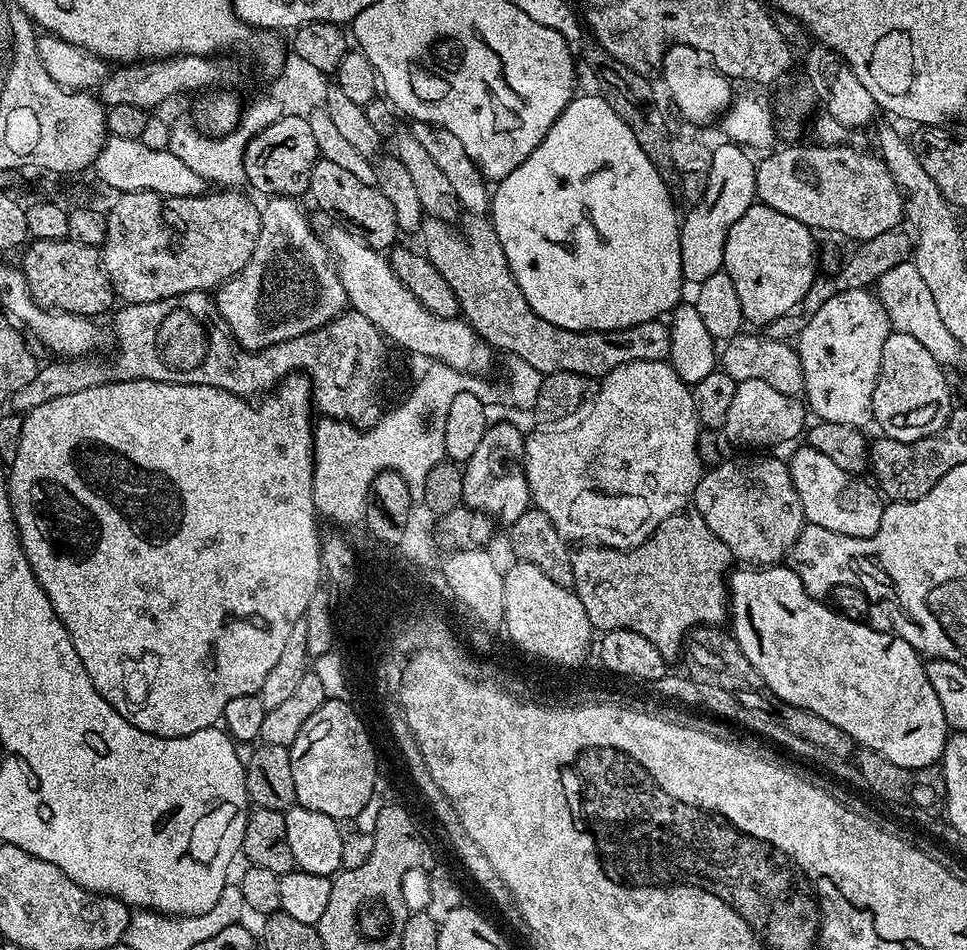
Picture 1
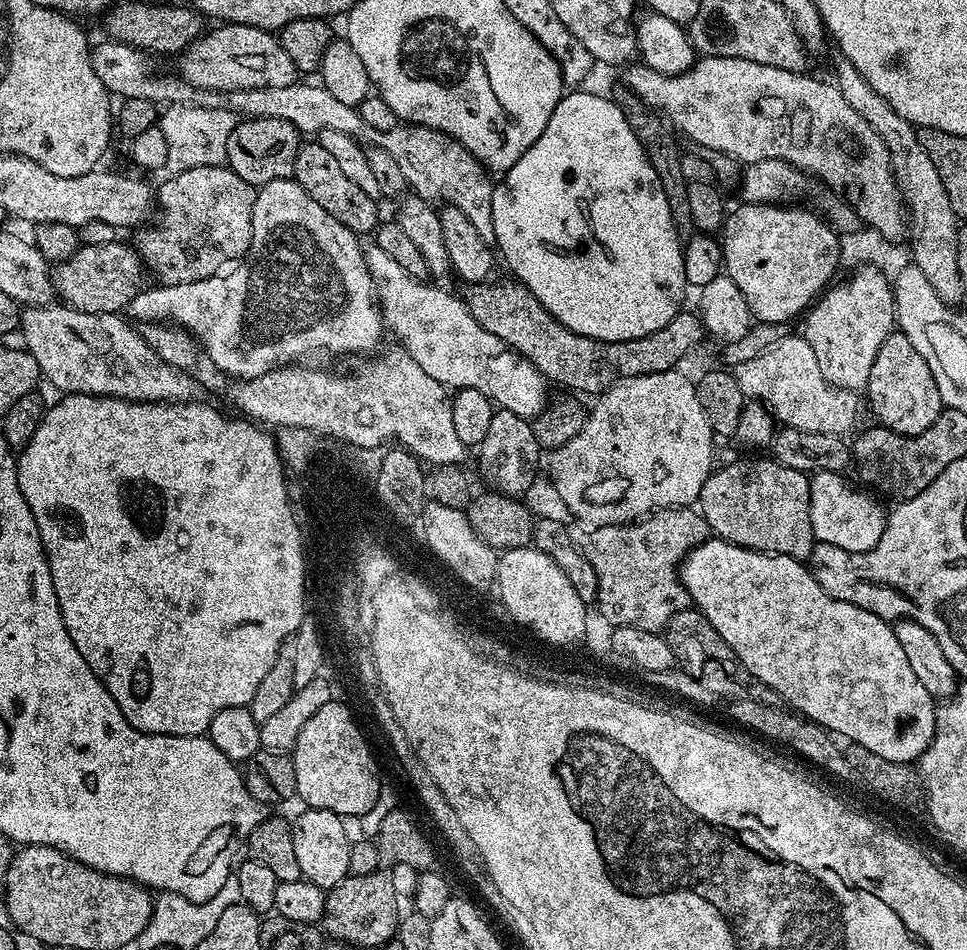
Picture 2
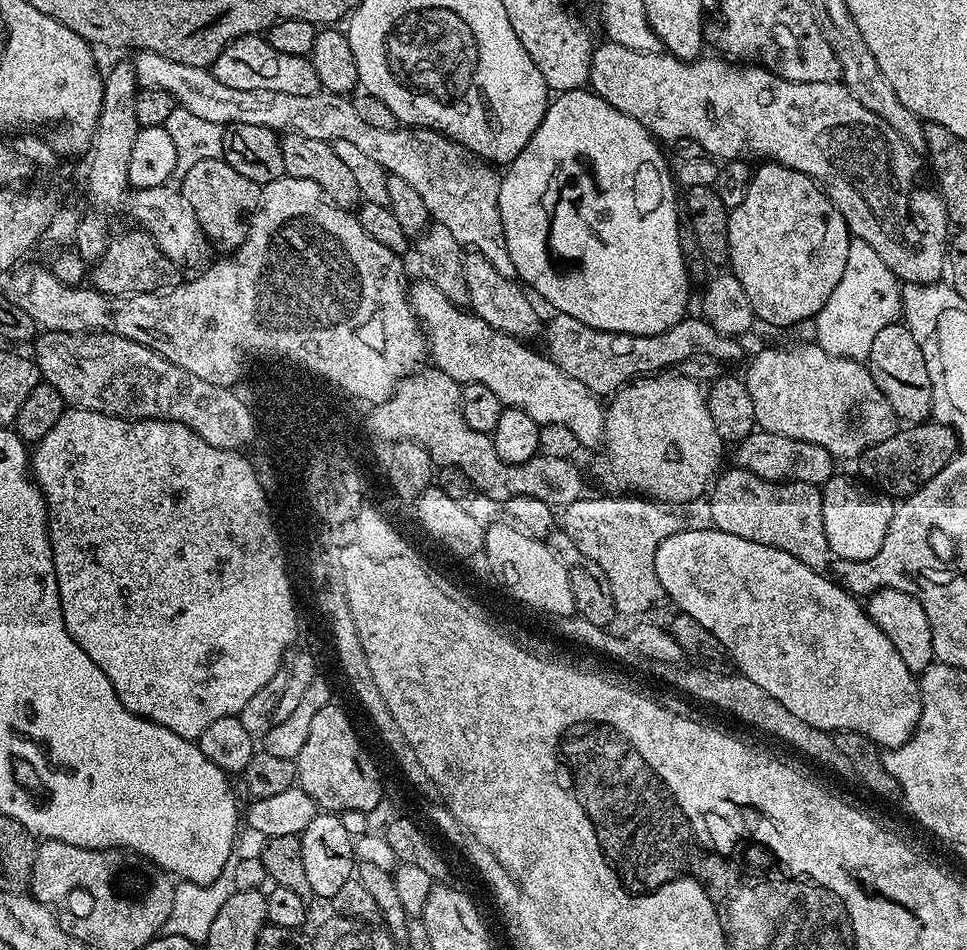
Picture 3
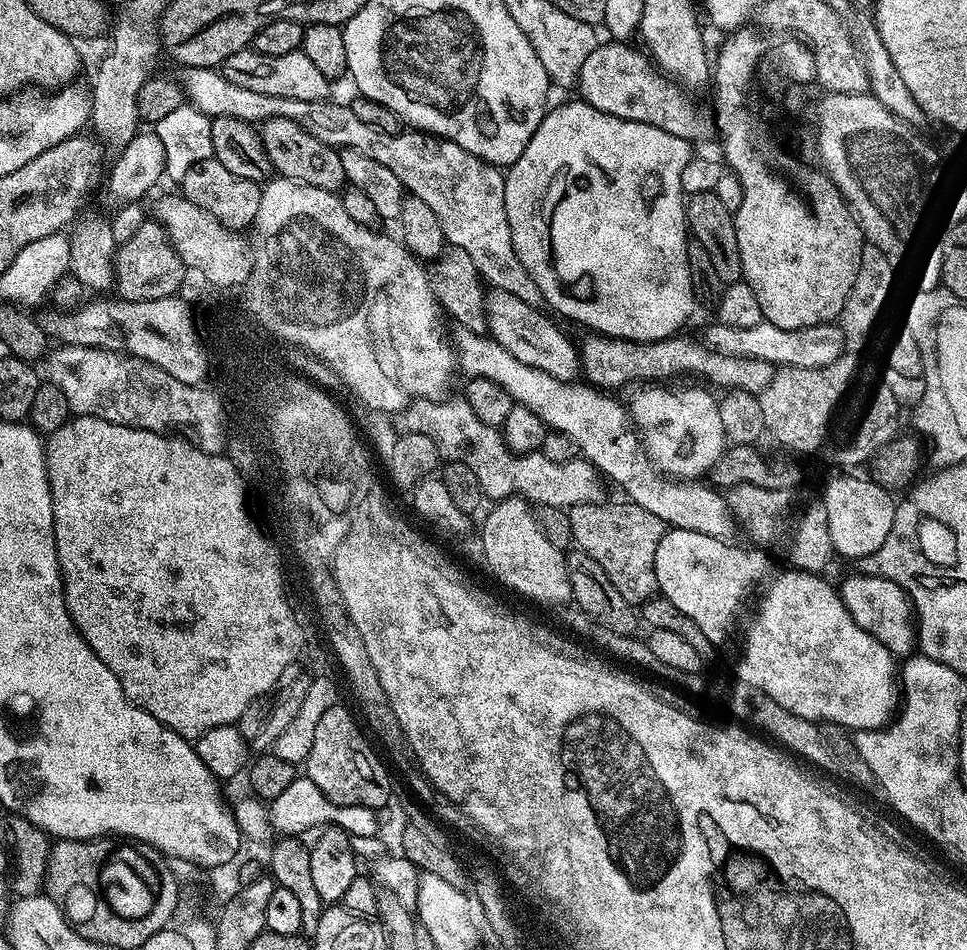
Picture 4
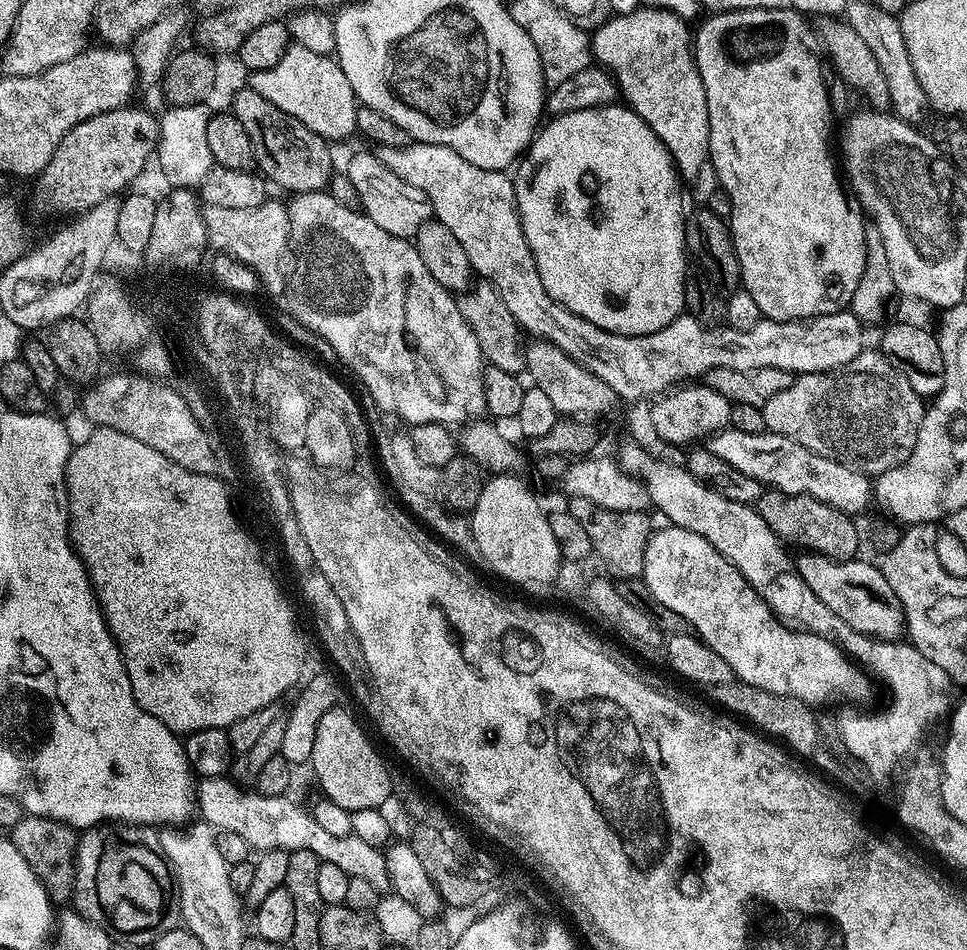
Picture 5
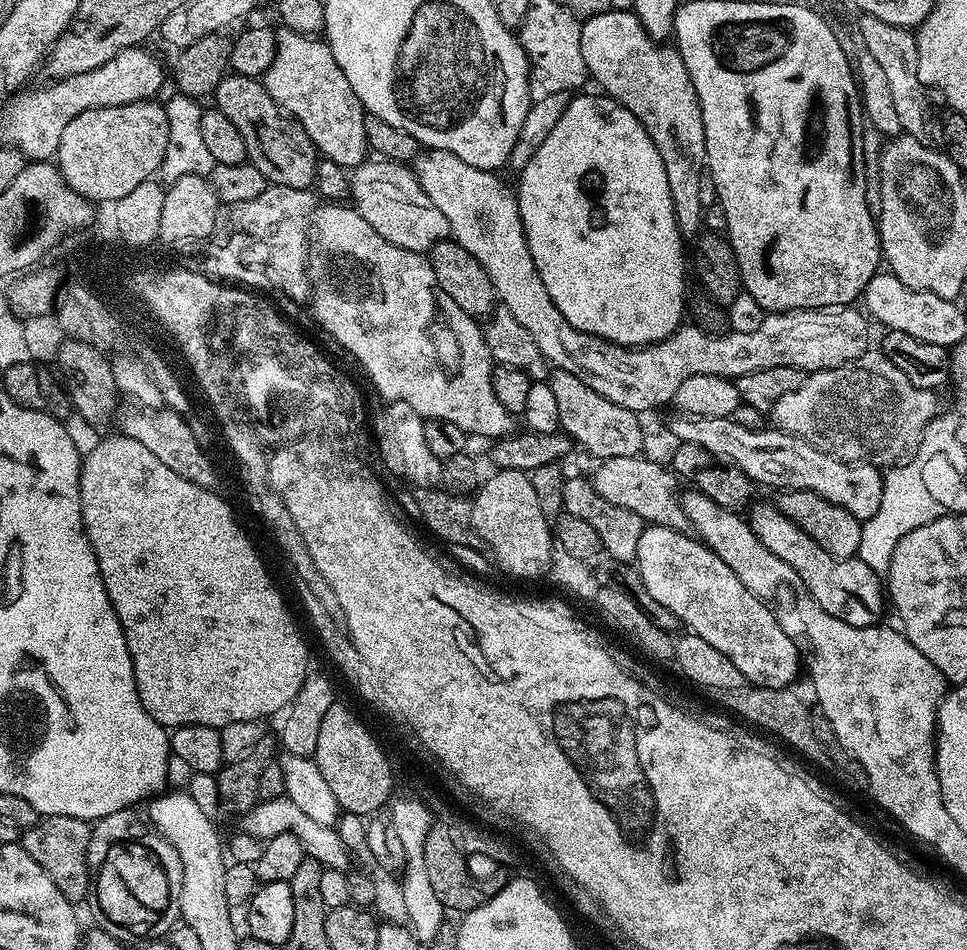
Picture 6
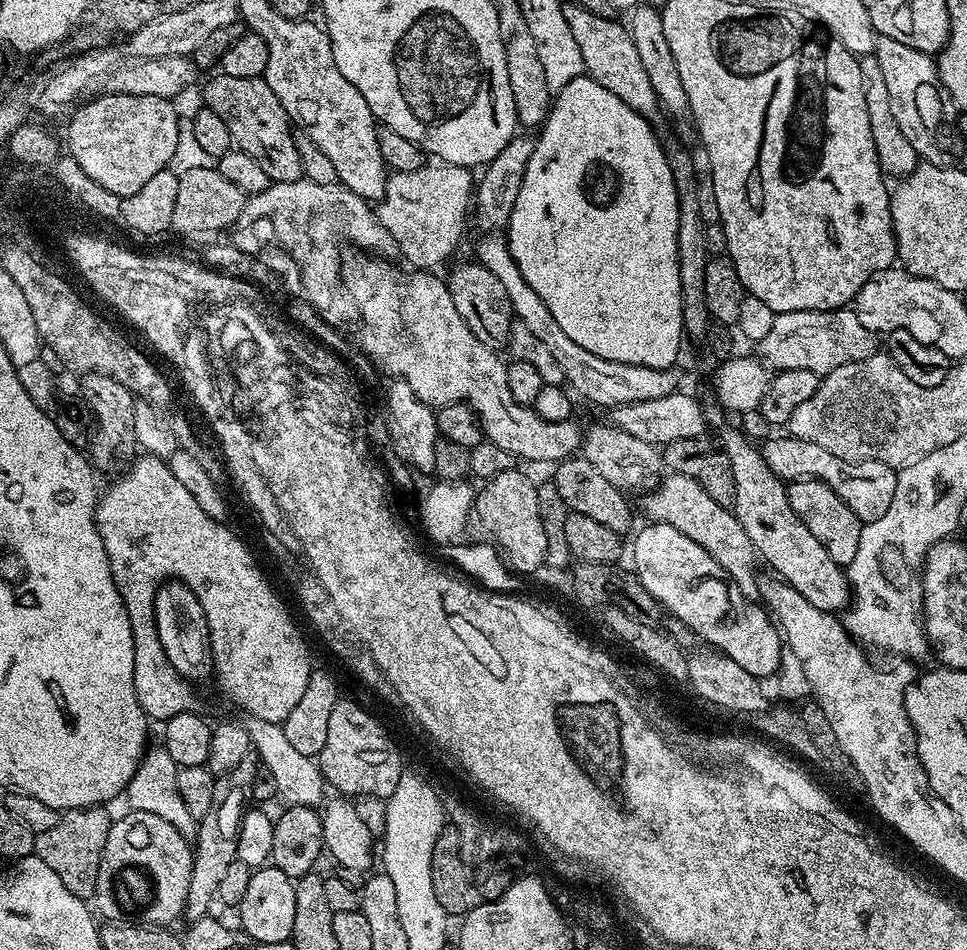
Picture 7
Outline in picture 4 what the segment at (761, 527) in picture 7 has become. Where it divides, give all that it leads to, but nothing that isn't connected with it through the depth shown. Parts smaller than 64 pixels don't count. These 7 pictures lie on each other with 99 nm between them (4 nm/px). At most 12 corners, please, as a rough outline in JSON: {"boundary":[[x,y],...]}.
{"boundary":[[855,575],[838,584],[850,618],[893,657],[913,655],[918,624],[902,586]]}

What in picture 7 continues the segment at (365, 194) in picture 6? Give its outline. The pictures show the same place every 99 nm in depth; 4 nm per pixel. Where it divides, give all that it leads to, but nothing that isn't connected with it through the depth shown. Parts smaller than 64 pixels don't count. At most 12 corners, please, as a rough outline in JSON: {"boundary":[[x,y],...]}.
{"boundary":[[473,169],[392,172],[374,213],[413,269],[456,252]]}

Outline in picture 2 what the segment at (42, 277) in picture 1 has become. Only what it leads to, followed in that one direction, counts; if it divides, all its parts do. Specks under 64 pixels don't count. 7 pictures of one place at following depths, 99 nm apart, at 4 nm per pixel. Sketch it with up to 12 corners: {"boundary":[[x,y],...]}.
{"boundary":[[131,243],[85,244],[51,269],[55,295],[123,313],[145,287]]}

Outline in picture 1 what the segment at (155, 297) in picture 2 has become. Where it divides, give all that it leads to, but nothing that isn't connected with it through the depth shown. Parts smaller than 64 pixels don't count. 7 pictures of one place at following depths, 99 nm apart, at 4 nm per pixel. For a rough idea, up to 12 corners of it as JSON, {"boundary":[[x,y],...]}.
{"boundary":[[301,201],[260,208],[260,248],[214,292],[241,349],[349,307]]}

